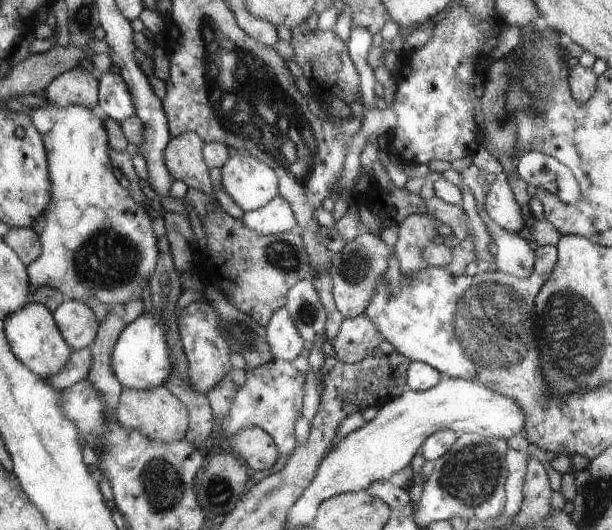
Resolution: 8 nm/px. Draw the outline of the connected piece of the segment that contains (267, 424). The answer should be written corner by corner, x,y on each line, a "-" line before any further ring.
301,358
296,362
274,359
262,368
246,370
245,384
236,388
230,410
223,424
227,438
246,427
259,427
260,430
273,434
280,456
293,454
303,442
297,439
297,422
303,416
303,398
305,398
305,382
307,374
313,371
309,358

